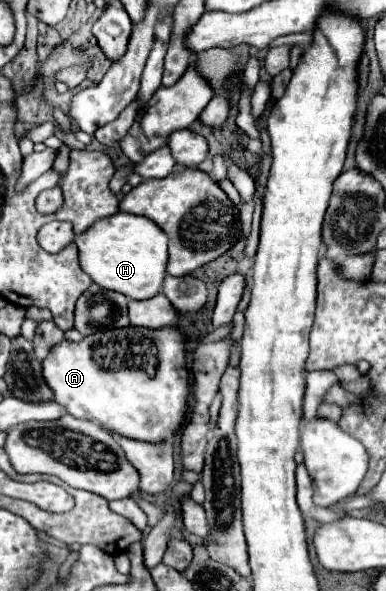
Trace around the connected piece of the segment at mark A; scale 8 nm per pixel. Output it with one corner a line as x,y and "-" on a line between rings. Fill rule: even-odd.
133,325
97,331
77,343
63,339
53,345
49,355
41,361
43,377
53,391
55,401
63,405
69,415
99,423
111,433
123,433
125,437
135,437
137,441
167,441
183,427
187,417
189,373
185,369
183,341
185,339
177,327
139,329

